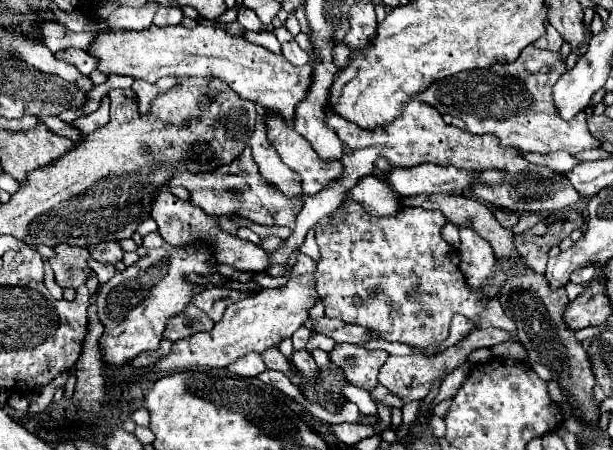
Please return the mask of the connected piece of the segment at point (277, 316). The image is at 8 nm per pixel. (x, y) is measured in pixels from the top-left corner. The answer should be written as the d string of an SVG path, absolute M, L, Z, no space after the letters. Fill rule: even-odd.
M316 274L292 276L280 288L262 288L254 298L240 300L226 308L220 322L210 332L198 332L174 342L174 350L164 356L154 370L176 372L196 368L226 368L248 352L264 352L280 346L284 338L290 338L306 320L308 310L316 304Z

